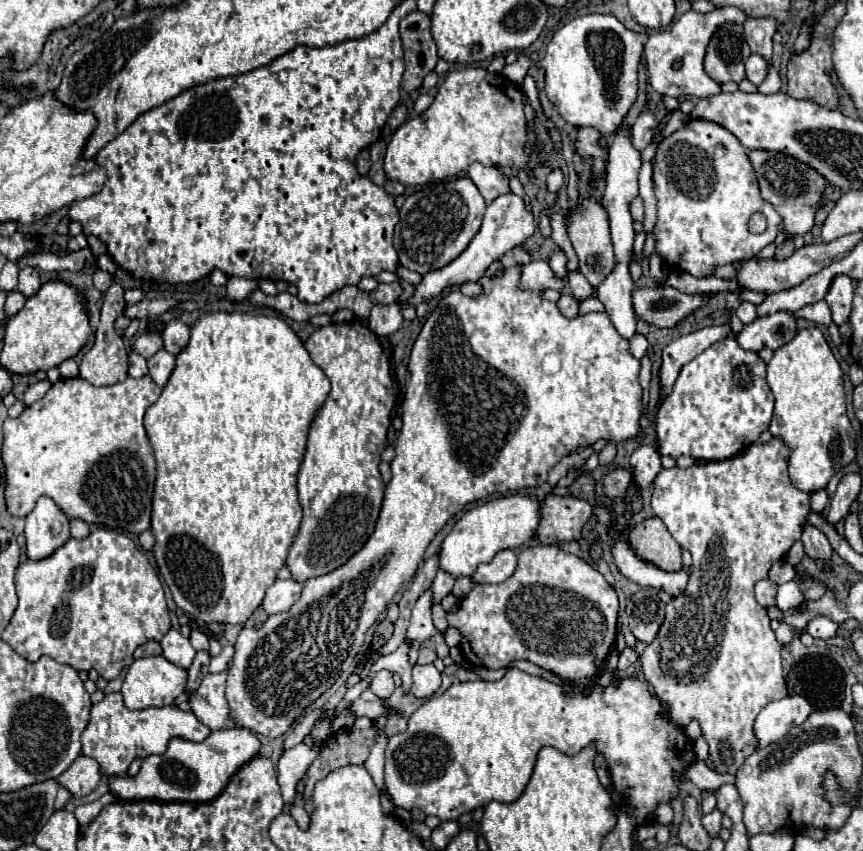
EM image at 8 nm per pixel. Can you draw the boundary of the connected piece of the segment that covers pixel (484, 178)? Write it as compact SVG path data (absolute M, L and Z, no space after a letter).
M472 162L468 166L468 178L476 184L476 188L484 196L486 204L490 204L494 198L510 192L508 176L502 170L498 170L496 166L484 166L480 162Z

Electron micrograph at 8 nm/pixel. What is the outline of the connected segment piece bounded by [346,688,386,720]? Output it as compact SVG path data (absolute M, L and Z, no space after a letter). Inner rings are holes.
M368 688L368 690L364 690L364 692L360 694L358 700L352 702L346 710L348 710L354 718L366 716L366 718L370 718L370 720L376 720L378 716L382 716L382 714L386 712L386 706L384 706L382 700L376 698L376 696L372 694L372 690Z

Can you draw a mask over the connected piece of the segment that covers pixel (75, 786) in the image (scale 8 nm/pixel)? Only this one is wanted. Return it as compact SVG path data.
M78 756L72 766L58 776L60 784L64 784L64 788L68 788L76 798L90 794L100 778L100 764L88 756Z

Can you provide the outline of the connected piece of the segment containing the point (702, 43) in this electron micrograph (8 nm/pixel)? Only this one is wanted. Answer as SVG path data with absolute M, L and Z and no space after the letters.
M736 6L718 8L708 14L700 14L700 12L690 10L690 12L682 14L680 20L676 20L670 28L654 32L644 46L644 60L646 60L650 86L658 94L674 96L674 98L680 98L680 96L708 98L708 96L714 96L716 92L720 92L720 86L704 72L706 46L710 42L712 32L718 28L718 24L722 24L722 22L744 24L746 18L748 16Z

